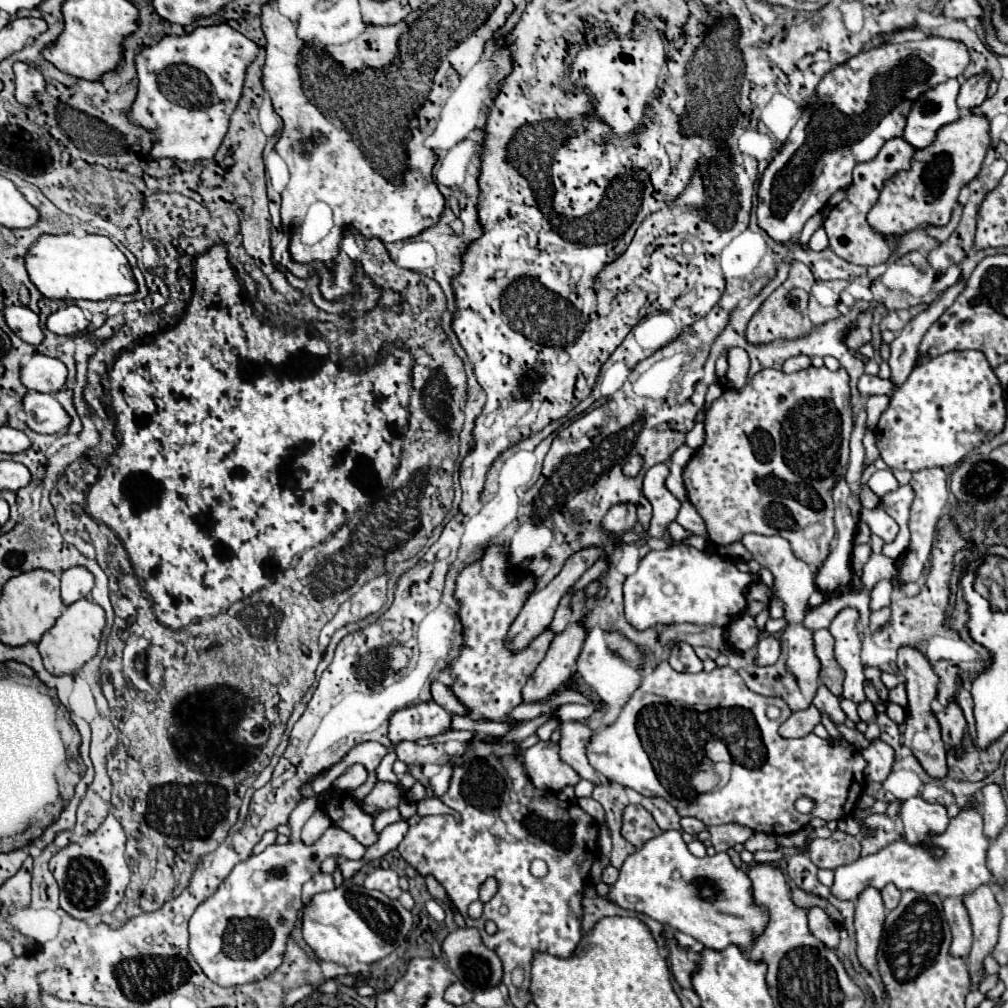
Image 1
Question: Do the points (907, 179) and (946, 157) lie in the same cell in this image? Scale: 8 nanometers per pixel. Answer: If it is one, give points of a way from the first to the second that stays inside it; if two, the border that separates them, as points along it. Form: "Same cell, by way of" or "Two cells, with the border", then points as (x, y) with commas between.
Same cell, by way of (924, 164)

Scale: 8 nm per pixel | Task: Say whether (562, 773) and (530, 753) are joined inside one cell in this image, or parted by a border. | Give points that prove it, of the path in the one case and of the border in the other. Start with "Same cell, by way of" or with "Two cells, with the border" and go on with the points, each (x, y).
Same cell, by way of (546, 766)

